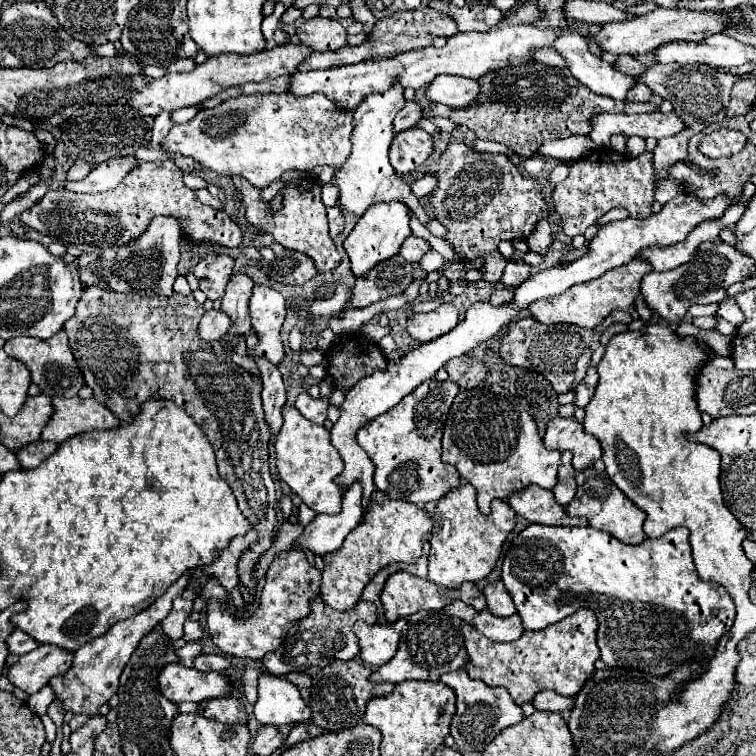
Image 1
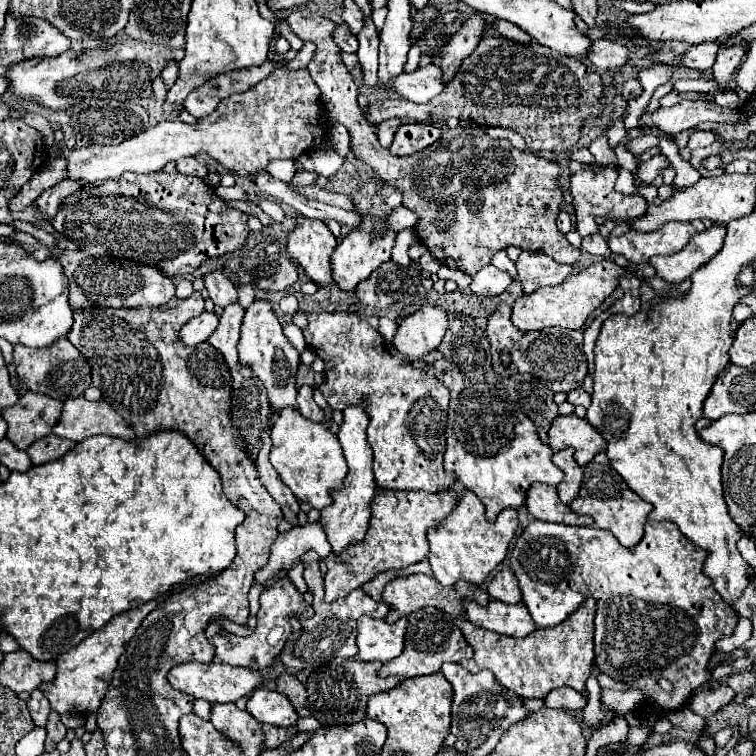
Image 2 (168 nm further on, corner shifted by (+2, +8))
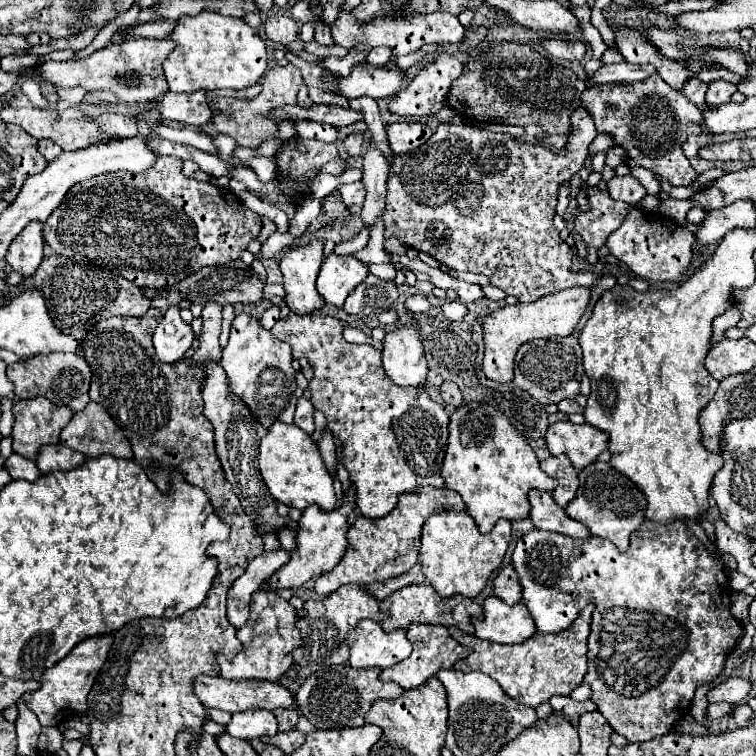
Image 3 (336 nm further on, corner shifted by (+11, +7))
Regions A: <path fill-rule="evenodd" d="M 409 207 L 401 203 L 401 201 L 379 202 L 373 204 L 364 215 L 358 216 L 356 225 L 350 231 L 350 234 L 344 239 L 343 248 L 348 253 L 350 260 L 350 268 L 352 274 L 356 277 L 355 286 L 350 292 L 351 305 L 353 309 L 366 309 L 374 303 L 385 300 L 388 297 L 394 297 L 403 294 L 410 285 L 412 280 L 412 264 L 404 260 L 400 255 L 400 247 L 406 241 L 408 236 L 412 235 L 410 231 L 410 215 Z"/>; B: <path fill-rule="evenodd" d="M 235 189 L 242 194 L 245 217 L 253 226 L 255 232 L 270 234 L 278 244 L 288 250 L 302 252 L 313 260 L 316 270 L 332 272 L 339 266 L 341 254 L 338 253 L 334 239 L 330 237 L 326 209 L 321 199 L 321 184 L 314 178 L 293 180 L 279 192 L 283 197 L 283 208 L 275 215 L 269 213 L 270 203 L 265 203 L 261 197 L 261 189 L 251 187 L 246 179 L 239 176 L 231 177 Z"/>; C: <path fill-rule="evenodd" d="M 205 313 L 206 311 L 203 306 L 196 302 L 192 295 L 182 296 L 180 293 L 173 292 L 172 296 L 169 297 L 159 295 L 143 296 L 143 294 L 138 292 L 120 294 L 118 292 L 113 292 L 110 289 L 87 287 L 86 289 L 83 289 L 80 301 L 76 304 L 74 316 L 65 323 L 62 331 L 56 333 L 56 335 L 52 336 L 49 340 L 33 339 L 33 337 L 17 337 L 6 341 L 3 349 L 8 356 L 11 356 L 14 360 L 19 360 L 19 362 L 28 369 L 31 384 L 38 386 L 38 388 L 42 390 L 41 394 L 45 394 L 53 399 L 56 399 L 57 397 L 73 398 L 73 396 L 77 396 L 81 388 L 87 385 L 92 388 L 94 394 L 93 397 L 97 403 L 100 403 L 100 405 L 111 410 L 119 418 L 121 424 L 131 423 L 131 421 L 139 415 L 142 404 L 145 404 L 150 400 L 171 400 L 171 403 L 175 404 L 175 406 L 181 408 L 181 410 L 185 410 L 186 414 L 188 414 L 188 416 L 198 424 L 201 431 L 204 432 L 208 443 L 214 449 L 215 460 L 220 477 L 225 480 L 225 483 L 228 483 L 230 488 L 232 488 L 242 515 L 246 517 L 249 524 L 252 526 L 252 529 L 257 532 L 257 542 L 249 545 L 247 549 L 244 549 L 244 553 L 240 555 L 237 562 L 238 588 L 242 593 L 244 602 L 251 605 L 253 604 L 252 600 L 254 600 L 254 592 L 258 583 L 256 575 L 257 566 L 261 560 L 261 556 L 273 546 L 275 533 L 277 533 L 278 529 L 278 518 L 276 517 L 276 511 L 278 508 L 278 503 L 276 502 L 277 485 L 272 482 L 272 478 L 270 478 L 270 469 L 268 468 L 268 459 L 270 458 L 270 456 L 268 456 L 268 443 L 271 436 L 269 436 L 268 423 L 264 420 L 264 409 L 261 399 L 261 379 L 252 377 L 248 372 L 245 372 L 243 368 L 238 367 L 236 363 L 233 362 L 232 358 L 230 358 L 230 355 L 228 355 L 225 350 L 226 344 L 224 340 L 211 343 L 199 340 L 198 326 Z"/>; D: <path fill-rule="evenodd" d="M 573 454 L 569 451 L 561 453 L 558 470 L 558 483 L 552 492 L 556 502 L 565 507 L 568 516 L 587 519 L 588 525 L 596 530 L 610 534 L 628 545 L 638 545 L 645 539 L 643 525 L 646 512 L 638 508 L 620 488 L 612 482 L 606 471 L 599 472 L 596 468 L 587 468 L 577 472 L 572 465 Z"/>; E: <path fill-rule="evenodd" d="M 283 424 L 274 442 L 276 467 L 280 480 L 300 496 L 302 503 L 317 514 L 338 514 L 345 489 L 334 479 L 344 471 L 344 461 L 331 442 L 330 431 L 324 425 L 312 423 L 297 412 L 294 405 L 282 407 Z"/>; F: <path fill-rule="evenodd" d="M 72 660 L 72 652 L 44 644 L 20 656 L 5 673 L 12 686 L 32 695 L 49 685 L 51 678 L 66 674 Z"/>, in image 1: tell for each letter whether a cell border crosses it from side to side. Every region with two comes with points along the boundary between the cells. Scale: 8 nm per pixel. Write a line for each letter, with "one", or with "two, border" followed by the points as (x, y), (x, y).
A: two, border (399, 253), (380, 262), (366, 274), (356, 278)
B: one
C: two, border (63, 330), (74, 357), (85, 384)
D: two, border (578, 472), (575, 475), (576, 491), (571, 500), (564, 506)
E: one
F: one

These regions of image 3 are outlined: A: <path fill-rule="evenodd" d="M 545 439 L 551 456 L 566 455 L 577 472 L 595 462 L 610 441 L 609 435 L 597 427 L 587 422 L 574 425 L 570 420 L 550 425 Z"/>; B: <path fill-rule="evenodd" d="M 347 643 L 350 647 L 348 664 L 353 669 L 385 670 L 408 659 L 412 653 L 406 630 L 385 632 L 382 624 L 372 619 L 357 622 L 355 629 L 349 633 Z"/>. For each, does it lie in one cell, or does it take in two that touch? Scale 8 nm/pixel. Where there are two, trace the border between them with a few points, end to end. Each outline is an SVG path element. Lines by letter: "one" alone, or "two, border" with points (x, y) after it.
A: one
B: one

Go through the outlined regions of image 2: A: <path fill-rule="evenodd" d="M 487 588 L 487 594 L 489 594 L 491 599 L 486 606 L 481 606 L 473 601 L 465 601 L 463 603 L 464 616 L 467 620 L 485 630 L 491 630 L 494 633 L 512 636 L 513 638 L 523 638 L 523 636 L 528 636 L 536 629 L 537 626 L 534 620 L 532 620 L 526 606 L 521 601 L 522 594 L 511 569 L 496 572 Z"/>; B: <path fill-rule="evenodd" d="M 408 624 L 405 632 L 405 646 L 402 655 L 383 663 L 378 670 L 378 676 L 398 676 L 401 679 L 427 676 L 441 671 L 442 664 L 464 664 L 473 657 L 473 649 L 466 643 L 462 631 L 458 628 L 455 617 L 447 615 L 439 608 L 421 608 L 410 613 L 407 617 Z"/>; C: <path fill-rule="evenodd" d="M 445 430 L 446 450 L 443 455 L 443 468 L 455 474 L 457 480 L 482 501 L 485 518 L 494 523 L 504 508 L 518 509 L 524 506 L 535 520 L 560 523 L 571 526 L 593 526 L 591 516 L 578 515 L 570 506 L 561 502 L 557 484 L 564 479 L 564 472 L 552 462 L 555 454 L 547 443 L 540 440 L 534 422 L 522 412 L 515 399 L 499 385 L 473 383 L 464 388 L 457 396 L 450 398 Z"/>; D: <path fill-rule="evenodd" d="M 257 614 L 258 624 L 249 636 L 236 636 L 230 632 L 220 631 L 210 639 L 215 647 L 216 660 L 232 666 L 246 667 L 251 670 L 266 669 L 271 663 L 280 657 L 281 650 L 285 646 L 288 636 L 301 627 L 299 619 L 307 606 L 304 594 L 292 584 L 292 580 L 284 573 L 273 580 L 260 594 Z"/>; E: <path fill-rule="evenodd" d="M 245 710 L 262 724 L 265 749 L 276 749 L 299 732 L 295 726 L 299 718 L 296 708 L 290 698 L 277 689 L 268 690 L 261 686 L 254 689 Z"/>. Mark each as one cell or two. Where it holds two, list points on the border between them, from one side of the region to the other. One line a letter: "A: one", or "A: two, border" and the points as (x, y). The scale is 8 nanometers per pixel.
A: two, border (491, 599), (511, 604), (521, 601)
B: one
C: two, border (555, 486), (540, 481), (534, 482), (525, 492), (523, 504)
D: one
E: two, border (262, 724), (272, 723), (275, 726), (294, 726)

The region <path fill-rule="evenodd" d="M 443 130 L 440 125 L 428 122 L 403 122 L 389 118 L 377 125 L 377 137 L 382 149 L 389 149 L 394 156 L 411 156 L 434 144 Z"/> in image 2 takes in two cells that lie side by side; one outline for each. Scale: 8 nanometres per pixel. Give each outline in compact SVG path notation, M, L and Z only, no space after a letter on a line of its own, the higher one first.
M389 118L377 125L377 137L382 149L389 149L398 127L404 123L400 118Z
M404 122L395 132L389 151L394 156L411 156L434 144L443 130L440 125L428 122Z

